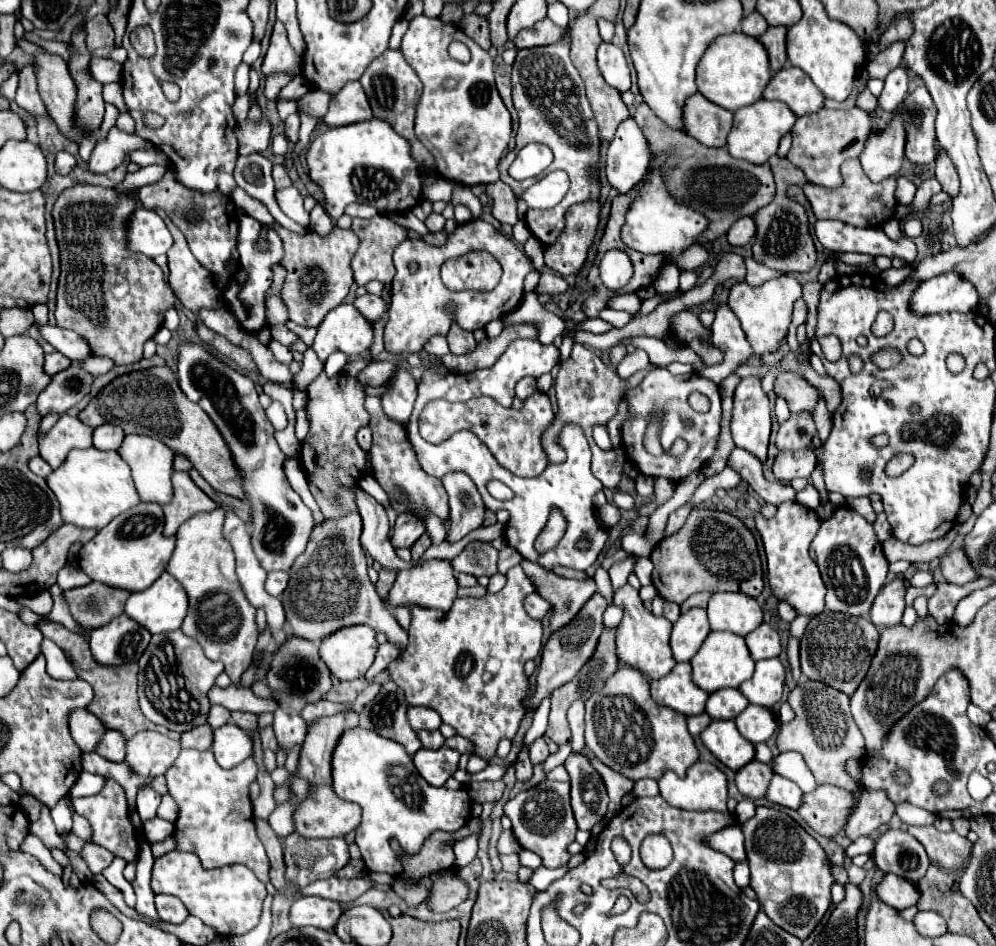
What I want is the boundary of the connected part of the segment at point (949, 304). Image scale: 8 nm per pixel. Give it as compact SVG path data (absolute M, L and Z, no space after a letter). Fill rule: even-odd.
M947 271L927 279L917 295L911 299L911 309L917 313L943 313L943 311L975 311L979 295L971 281L957 271Z

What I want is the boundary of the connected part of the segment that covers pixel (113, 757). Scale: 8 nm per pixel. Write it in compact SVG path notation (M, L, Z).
M107 731L101 741L95 747L95 753L99 753L103 759L107 761L115 761L121 763L123 761L123 753L125 753L125 739L121 737L121 733L115 731Z

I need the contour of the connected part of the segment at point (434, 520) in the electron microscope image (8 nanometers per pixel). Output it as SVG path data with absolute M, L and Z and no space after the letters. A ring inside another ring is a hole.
M427 513L425 521L426 530L431 537L432 544L437 545L444 541L446 537L446 525L432 513Z

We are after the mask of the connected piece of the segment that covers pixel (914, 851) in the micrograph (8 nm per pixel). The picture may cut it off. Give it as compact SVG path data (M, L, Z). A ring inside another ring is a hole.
M891 829L877 839L873 859L883 873L895 873L911 883L917 883L929 869L923 845L901 829Z

